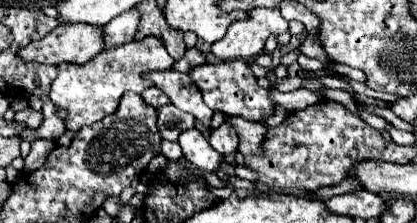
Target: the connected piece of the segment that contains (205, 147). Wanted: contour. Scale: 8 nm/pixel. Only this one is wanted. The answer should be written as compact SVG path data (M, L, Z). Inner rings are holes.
M198 129L184 131L178 137L178 143L184 151L184 159L190 161L194 167L202 171L218 171L220 163L224 161L220 153L214 153L210 143L204 139L204 135Z

